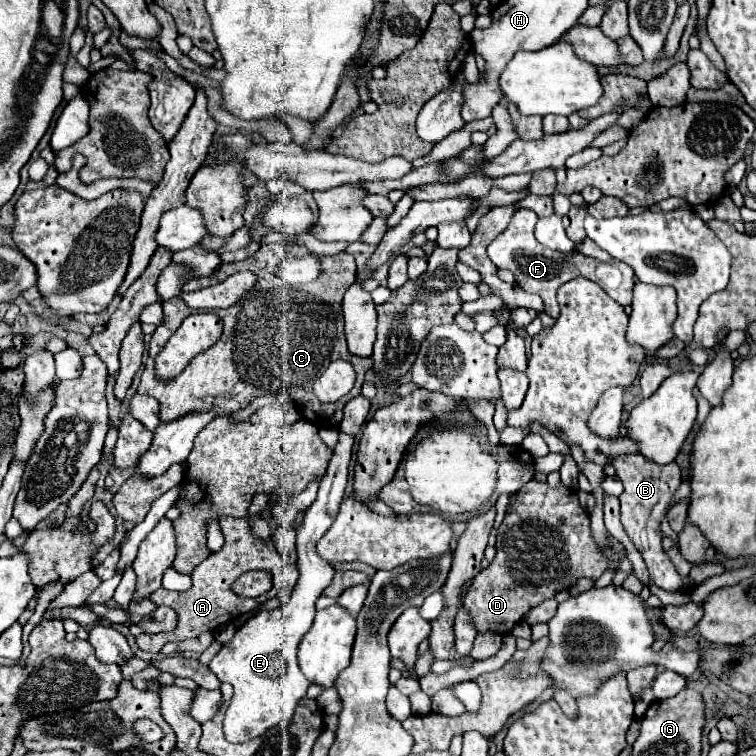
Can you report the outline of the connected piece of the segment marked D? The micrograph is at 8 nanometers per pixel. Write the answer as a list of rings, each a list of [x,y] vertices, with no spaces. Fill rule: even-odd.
[[[531,480],[527,482],[513,498],[511,506],[507,506],[507,516],[503,524],[497,528],[497,556],[489,564],[489,568],[481,570],[463,598],[463,608],[469,612],[469,618],[477,632],[495,632],[509,634],[517,622],[525,618],[525,614],[541,604],[547,598],[553,598],[557,592],[571,588],[579,578],[597,580],[609,566],[607,558],[597,550],[591,530],[589,530],[589,514],[579,504],[577,490],[559,484],[551,488],[547,482]]]

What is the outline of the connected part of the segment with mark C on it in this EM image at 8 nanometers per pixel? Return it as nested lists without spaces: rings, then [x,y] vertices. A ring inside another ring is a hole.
[[[277,244],[275,250],[271,246],[261,246],[251,258],[243,260],[243,262],[233,262],[233,264],[221,264],[209,278],[195,278],[195,280],[189,280],[187,286],[183,288],[183,292],[191,292],[191,290],[199,290],[203,288],[203,282],[205,280],[225,280],[227,276],[235,274],[235,272],[241,272],[241,270],[249,270],[257,276],[257,284],[251,288],[251,292],[247,292],[243,296],[243,300],[239,300],[237,304],[229,306],[227,310],[215,310],[215,314],[223,320],[223,336],[217,340],[215,346],[211,346],[209,350],[201,352],[197,358],[193,358],[193,362],[185,368],[183,374],[179,374],[173,382],[169,384],[159,384],[157,380],[153,380],[151,376],[155,376],[153,368],[155,368],[155,356],[161,352],[163,344],[175,334],[175,328],[181,326],[181,322],[195,310],[191,310],[181,296],[175,296],[167,302],[163,302],[163,310],[165,310],[165,320],[163,324],[155,330],[151,342],[149,342],[149,358],[145,362],[145,368],[143,368],[143,374],[141,374],[141,382],[137,386],[137,392],[139,394],[151,394],[157,402],[159,402],[159,418],[161,422],[173,422],[177,418],[181,418],[183,414],[191,414],[191,412],[207,412],[211,410],[215,416],[229,416],[229,414],[235,414],[237,410],[245,408],[253,398],[257,396],[265,396],[265,394],[279,394],[279,392],[289,392],[295,400],[295,404],[299,406],[301,414],[313,422],[317,428],[337,428],[341,424],[341,418],[343,418],[343,406],[361,394],[361,386],[363,386],[363,378],[365,378],[365,372],[373,366],[373,360],[371,358],[355,358],[349,354],[347,350],[347,342],[345,342],[345,332],[343,332],[343,316],[341,316],[341,300],[343,300],[343,294],[345,290],[355,282],[355,276],[357,276],[357,264],[355,264],[355,258],[347,252],[341,252],[341,254],[335,254],[335,256],[319,256],[321,264],[323,264],[323,272],[317,280],[305,284],[305,286],[289,286],[285,282],[281,282],[281,278],[277,278],[275,270],[277,270],[277,264],[283,256],[287,256],[291,250],[287,244]],[[333,360],[347,360],[353,364],[355,372],[357,372],[357,380],[355,380],[355,386],[353,390],[341,398],[339,402],[335,404],[321,404],[317,400],[317,396],[313,394],[313,380],[327,368],[329,362]]]

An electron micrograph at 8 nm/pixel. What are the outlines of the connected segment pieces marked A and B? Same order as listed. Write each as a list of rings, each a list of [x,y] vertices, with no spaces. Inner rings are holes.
[[[221,516],[219,524],[221,524],[221,532],[225,536],[223,550],[211,554],[205,562],[201,562],[193,570],[193,574],[191,574],[193,586],[187,592],[155,590],[151,594],[151,602],[155,602],[157,606],[167,604],[179,614],[179,626],[173,632],[165,632],[165,634],[141,634],[141,636],[137,636],[137,646],[143,652],[159,652],[167,642],[197,638],[201,632],[211,632],[211,630],[215,632],[221,626],[225,626],[227,622],[233,622],[239,614],[245,614],[245,612],[257,608],[268,599],[267,595],[261,595],[261,598],[241,598],[241,596],[233,594],[231,584],[239,578],[239,574],[243,574],[247,570],[269,570],[273,576],[277,576],[281,572],[285,560],[277,552],[273,540],[271,538],[267,538],[267,540],[255,538],[249,530],[247,518]]]
[[[621,454],[621,458],[613,458],[611,466],[617,470],[617,476],[625,486],[625,492],[619,496],[619,500],[621,500],[621,522],[625,526],[627,536],[633,540],[635,548],[641,552],[641,556],[647,564],[651,582],[655,586],[661,586],[667,592],[683,592],[689,578],[683,578],[677,574],[675,566],[671,564],[671,560],[667,558],[667,554],[661,548],[663,536],[659,532],[659,522],[661,522],[663,510],[667,508],[675,490],[681,484],[679,466],[675,462],[671,462],[667,466],[659,466],[659,464],[649,462],[641,454]]]

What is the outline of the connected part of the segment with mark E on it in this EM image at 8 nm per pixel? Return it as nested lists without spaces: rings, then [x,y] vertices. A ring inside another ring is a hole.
[[[339,432],[337,446],[333,448],[333,456],[329,460],[327,472],[321,478],[317,500],[305,514],[303,526],[297,530],[297,566],[299,566],[299,580],[293,590],[293,596],[283,610],[263,610],[257,616],[251,616],[241,628],[237,628],[233,640],[223,644],[221,650],[211,660],[211,672],[221,680],[233,686],[233,698],[227,706],[223,732],[225,740],[233,744],[241,744],[265,734],[269,728],[277,726],[283,720],[289,720],[297,708],[297,702],[305,696],[309,688],[309,680],[301,674],[297,664],[297,648],[301,638],[307,634],[309,626],[315,618],[315,602],[329,586],[335,570],[321,560],[313,546],[317,540],[331,528],[337,510],[341,506],[345,486],[347,486],[347,468],[351,460],[351,448],[355,438],[349,434]]]

